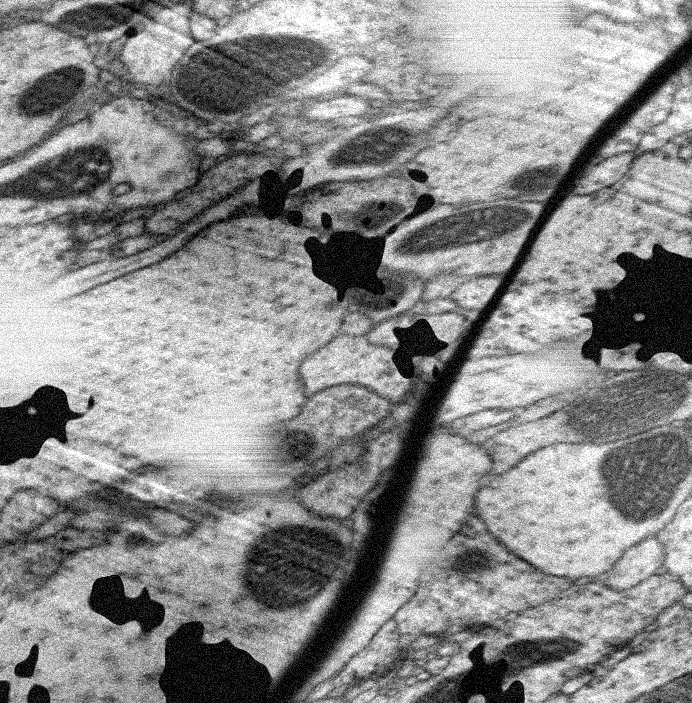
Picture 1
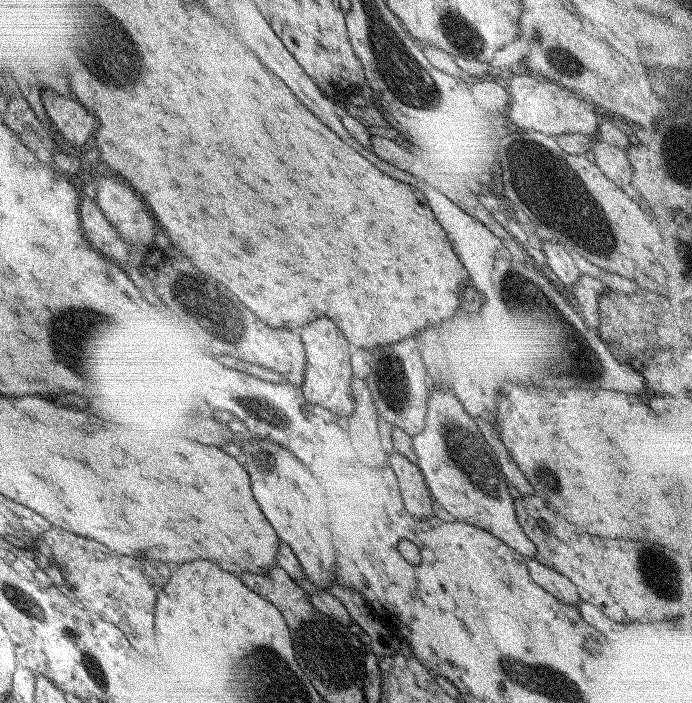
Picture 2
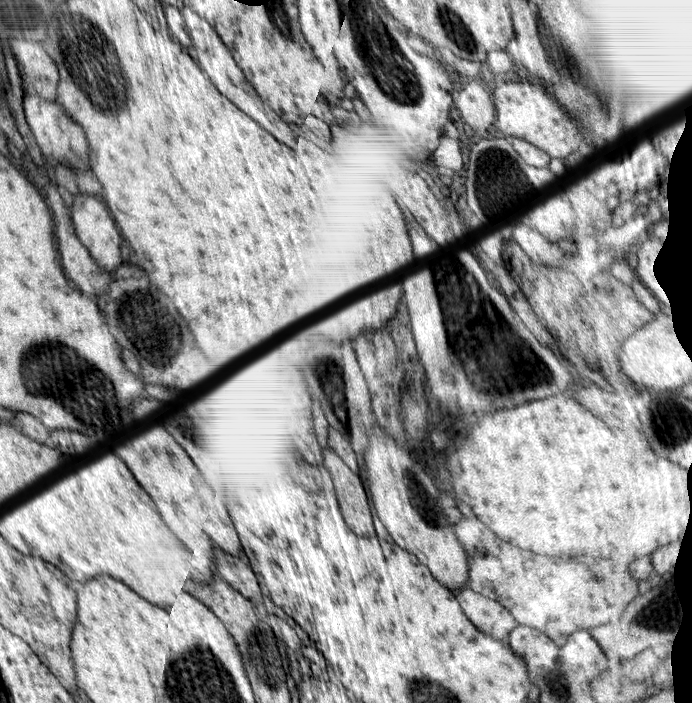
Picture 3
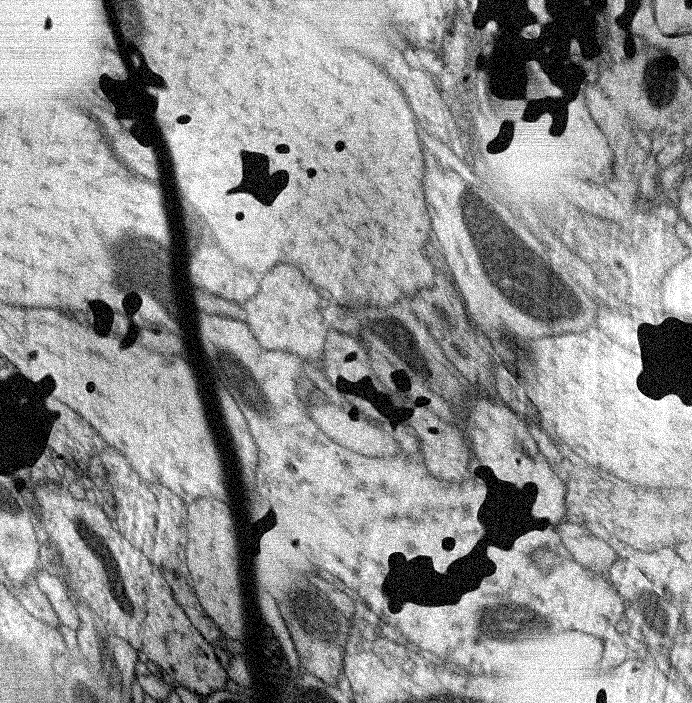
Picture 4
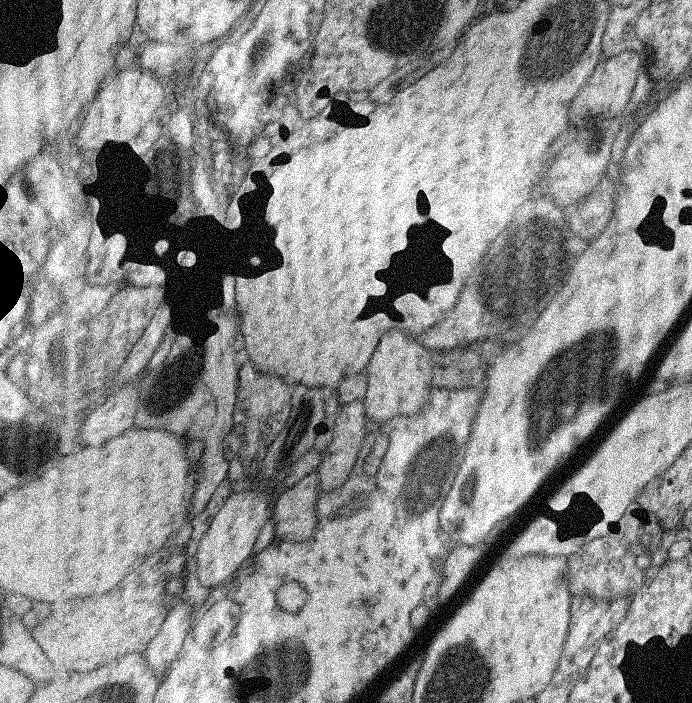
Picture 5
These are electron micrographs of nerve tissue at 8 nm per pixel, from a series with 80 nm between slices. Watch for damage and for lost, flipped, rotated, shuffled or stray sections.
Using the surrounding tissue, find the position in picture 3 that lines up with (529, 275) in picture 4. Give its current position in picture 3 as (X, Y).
(497, 349)

